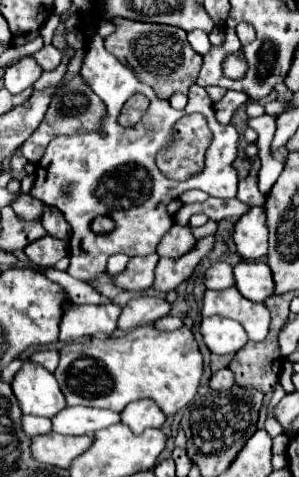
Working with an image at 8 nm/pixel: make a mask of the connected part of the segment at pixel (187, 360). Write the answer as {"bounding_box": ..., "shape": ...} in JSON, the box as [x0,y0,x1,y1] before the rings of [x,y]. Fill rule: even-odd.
{"bounding_box":[55,325,203,415],"shape":[[[141,325],[119,339],[67,343],[59,353],[61,363],[55,371],[55,379],[69,405],[123,411],[129,403],[149,397],[165,415],[173,415],[195,397],[203,375],[203,355],[185,325],[169,333],[157,331],[153,325]]]}

